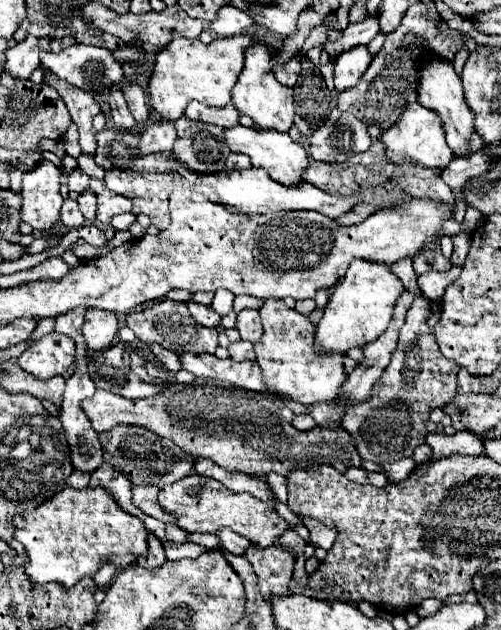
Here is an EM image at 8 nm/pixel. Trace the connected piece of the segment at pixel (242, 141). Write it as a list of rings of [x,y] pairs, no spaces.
[[[237,125],[235,129],[225,131],[225,139],[231,151],[235,153],[245,153],[251,157],[253,167],[263,167],[275,181],[283,185],[297,185],[303,183],[303,173],[309,167],[309,157],[307,151],[301,143],[291,141],[289,133],[279,133],[279,131],[255,131],[243,125]]]

